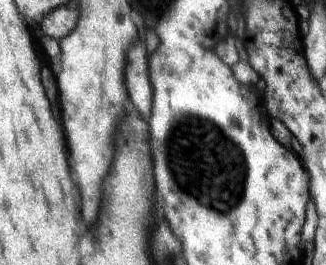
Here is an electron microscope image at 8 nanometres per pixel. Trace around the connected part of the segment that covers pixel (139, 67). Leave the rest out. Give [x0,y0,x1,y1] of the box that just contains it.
[126,42,152,120]

